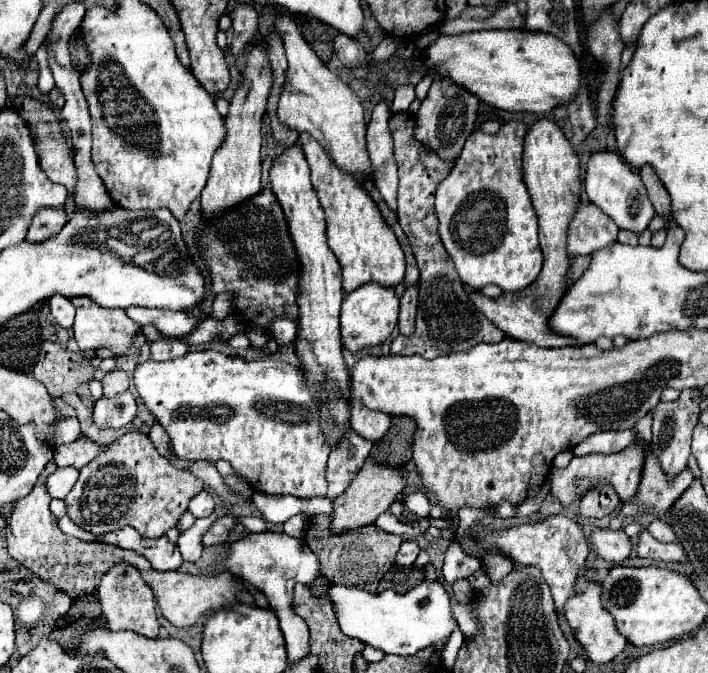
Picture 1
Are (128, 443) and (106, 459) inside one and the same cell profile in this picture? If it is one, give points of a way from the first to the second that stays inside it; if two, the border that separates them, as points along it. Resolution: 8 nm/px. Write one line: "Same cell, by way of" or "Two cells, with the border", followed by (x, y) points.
Same cell, by way of (118, 450)

